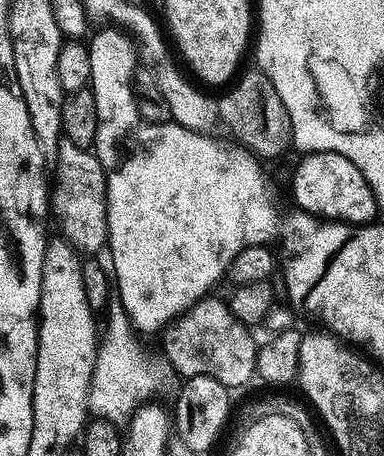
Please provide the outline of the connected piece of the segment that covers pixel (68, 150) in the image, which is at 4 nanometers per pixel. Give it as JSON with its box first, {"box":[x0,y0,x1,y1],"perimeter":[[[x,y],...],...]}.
{"box":[50,138,108,257],"perimeter":[[[61,138],[58,149],[56,150],[56,158],[54,160],[56,166],[56,179],[50,183],[50,215],[60,226],[59,234],[68,242],[71,247],[75,247],[81,256],[92,257],[96,251],[104,251],[108,241],[108,177],[104,166],[96,160],[95,154],[87,147],[79,147],[74,145],[74,141]]]}

